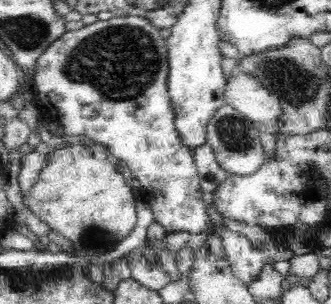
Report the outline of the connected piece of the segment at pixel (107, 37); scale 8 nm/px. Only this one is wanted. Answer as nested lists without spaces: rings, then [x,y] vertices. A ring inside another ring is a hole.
[[[114,16],[109,21],[95,21],[91,25],[85,25],[77,30],[66,31],[60,38],[57,38],[45,51],[38,57],[36,69],[33,73],[31,91],[34,93],[33,101],[39,107],[39,113],[47,121],[59,121],[63,125],[64,133],[67,135],[87,135],[95,139],[92,143],[101,143],[109,149],[111,155],[117,159],[127,161],[125,169],[131,169],[133,178],[139,179],[143,185],[145,193],[142,200],[147,202],[153,212],[154,221],[165,228],[166,233],[187,232],[187,233],[208,233],[215,234],[213,221],[207,214],[206,203],[203,202],[203,191],[200,186],[198,169],[195,166],[194,152],[181,141],[180,133],[177,133],[174,125],[173,104],[168,94],[168,40],[161,37],[160,30],[154,27],[145,17],[117,17]]]

